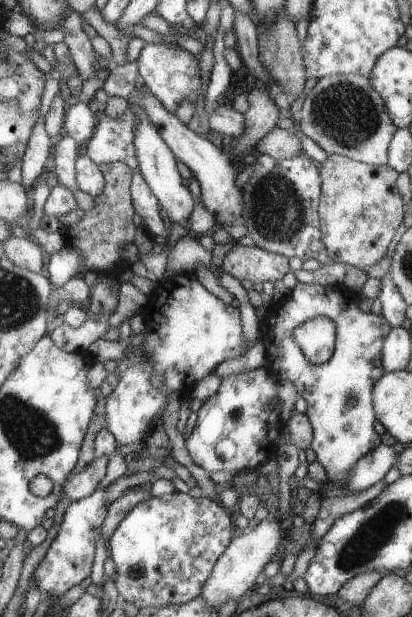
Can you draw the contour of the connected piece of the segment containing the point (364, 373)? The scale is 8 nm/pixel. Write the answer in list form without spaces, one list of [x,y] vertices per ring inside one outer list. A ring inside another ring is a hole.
[[[300,283],[290,290],[286,298],[279,302],[271,302],[264,311],[259,333],[262,334],[267,365],[277,376],[277,380],[287,380],[295,387],[296,394],[306,402],[306,415],[312,428],[312,439],[309,448],[313,450],[316,461],[325,470],[327,482],[341,484],[347,482],[345,476],[353,470],[357,460],[367,455],[372,448],[379,444],[379,435],[373,432],[373,387],[377,380],[385,374],[381,362],[381,346],[383,338],[391,330],[391,325],[379,314],[366,313],[358,308],[360,297],[353,289],[343,285],[319,286]],[[317,316],[327,316],[335,324],[334,351],[327,362],[321,364],[309,364],[306,355],[291,338],[291,332],[303,324],[306,320]]]

